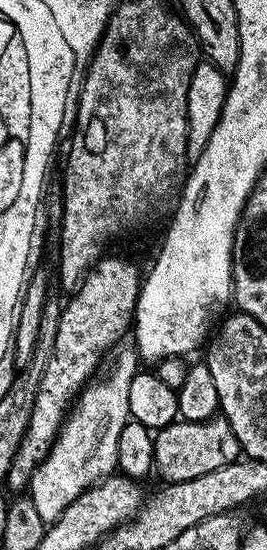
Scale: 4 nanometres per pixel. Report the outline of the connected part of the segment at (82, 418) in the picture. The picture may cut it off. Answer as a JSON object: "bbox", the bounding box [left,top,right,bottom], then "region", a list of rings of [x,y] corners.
{"bbox":[27,349,139,524],"region":[[[136,349],[120,350],[116,351],[117,359],[109,375],[98,377],[77,395],[75,405],[68,411],[65,423],[49,449],[49,455],[29,475],[27,496],[47,524],[56,521],[84,490],[117,470],[119,432],[123,432],[126,422],[130,421],[127,392],[131,392],[131,380],[139,372]]]}

